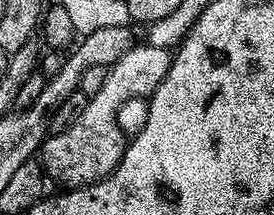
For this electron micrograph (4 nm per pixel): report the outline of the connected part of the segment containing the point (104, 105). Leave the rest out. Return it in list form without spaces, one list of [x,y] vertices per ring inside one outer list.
[[[149,44],[133,45],[131,50],[110,67],[108,80],[100,92],[89,95],[86,106],[69,126],[63,126],[51,133],[40,147],[40,165],[45,177],[59,182],[62,188],[90,186],[107,178],[124,156],[128,145],[128,134],[118,123],[118,113],[129,98],[149,99],[170,71],[172,54],[164,47]]]

